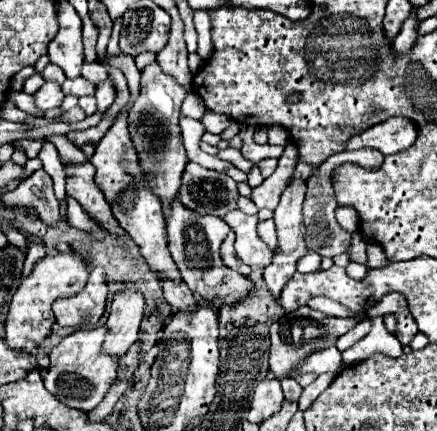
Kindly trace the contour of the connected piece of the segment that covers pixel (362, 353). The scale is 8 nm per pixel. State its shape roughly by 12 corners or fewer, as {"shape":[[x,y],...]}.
{"shape":[[380,316],[372,330],[342,352],[344,364],[356,364],[382,352],[402,354],[402,344],[390,334]]}

